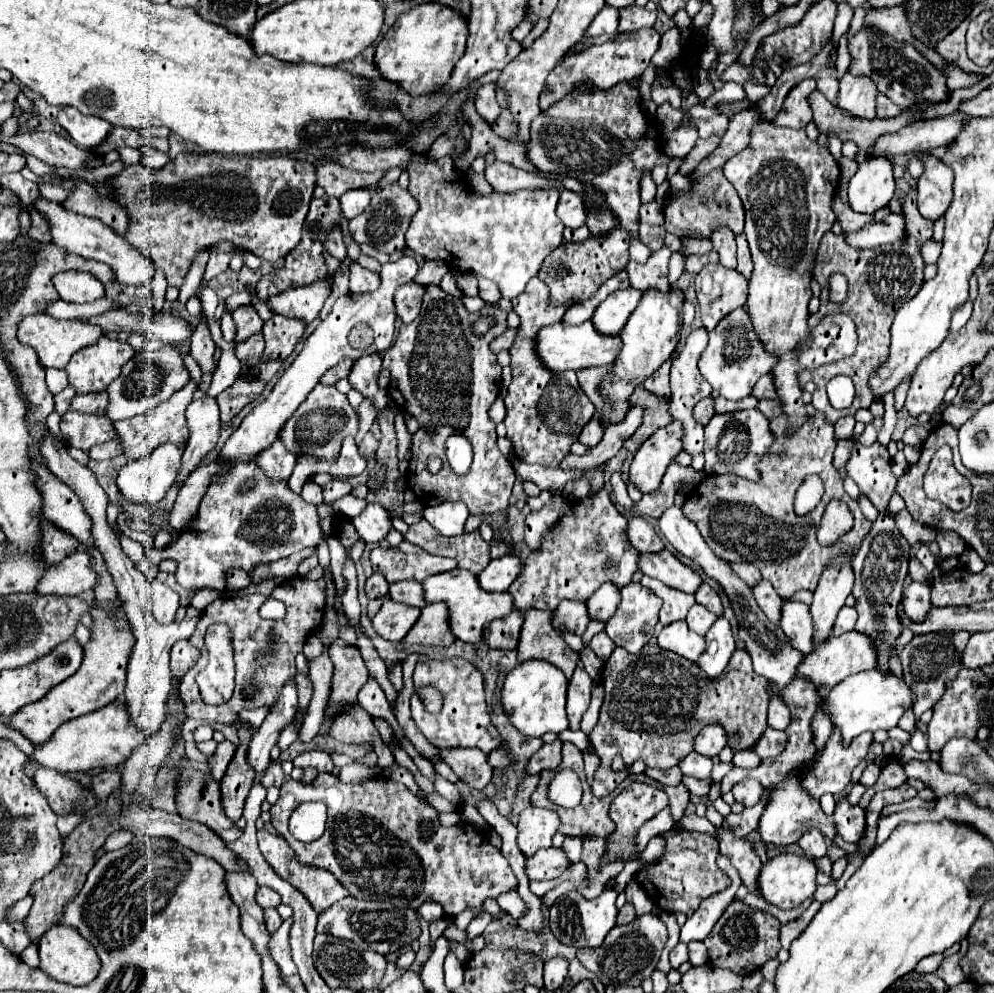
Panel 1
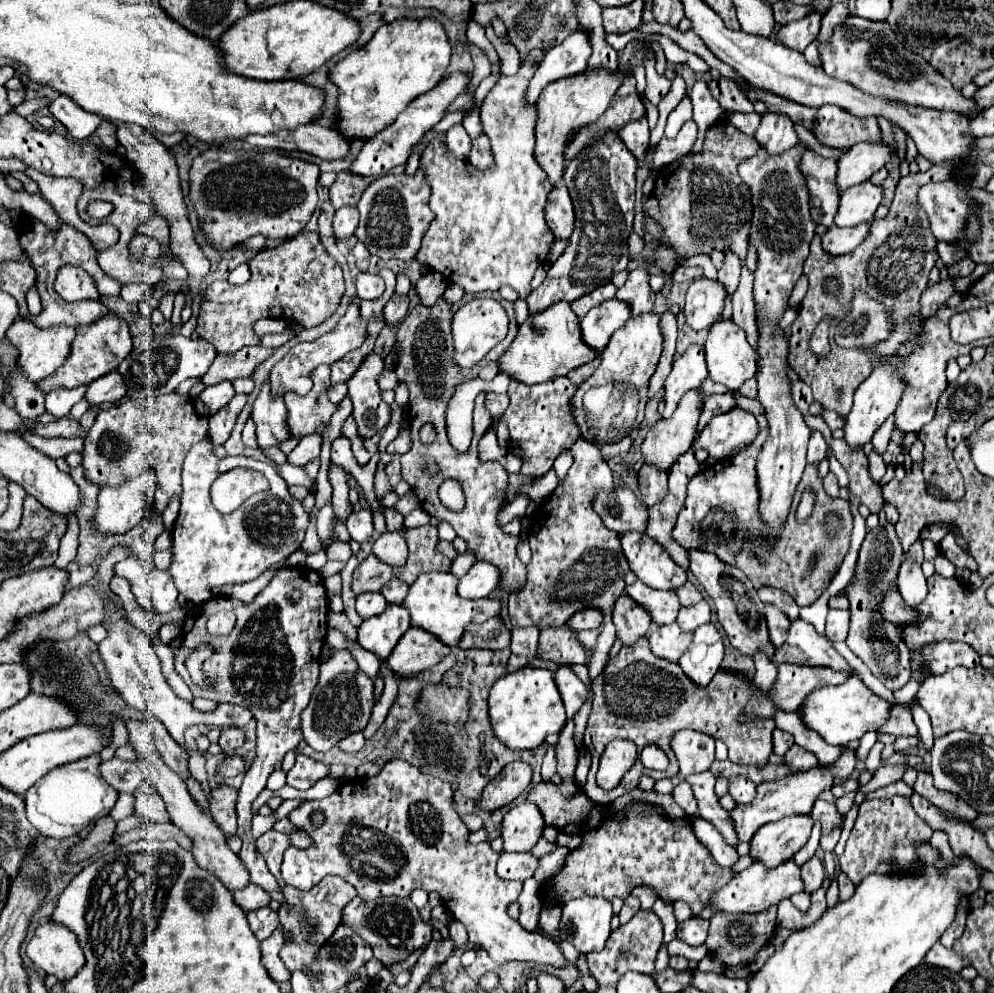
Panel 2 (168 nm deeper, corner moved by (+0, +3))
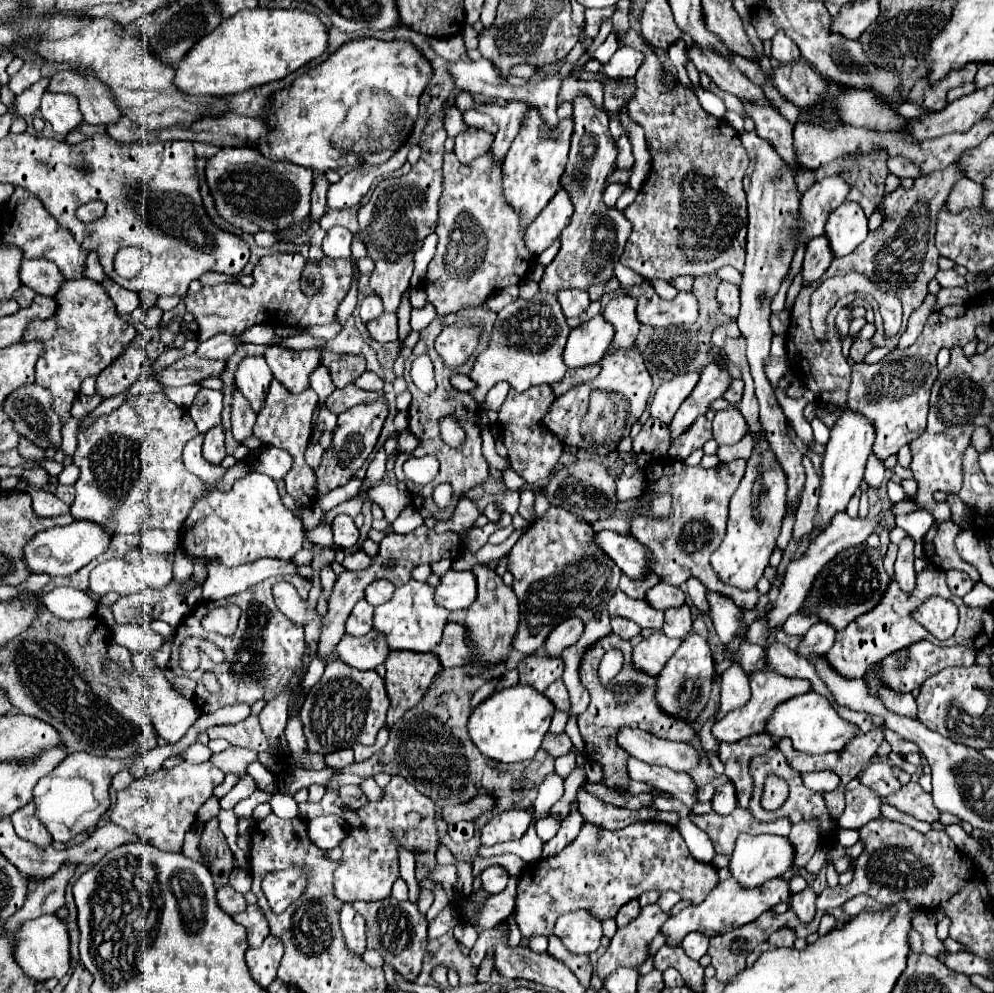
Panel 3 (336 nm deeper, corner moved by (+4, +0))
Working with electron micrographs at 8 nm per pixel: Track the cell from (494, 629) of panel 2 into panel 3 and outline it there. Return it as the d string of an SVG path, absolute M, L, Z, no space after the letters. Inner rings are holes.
M448 622L442 642L432 652L438 656L444 668L466 664L466 654L470 654L470 650L466 650L466 626Z

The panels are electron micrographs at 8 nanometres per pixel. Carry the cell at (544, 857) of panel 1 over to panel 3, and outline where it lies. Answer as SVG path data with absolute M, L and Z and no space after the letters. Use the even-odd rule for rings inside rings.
M488 866L484 872L482 872L482 888L490 894L498 894L506 888L510 880L510 874L504 866Z

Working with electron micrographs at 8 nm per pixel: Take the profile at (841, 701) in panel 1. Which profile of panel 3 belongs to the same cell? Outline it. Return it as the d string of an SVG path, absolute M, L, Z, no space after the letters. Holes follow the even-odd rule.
M806 692L800 694L798 698L790 698L788 702L782 702L782 706L774 710L770 722L766 724L766 732L770 732L774 742L788 736L794 748L804 754L828 754L842 750L842 746L846 746L850 738L858 736L858 726L846 722L844 718L838 718L838 712L834 710L834 706L830 706L828 698L822 698L822 694Z

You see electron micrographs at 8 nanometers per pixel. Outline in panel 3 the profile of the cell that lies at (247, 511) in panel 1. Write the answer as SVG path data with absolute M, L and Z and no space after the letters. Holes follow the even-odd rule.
M198 434L196 438L192 438L186 446L184 446L184 466L188 472L192 472L194 476L198 476L204 484L206 484L206 494L202 494L202 498L198 498L198 502L194 502L184 526L182 526L182 534L180 534L180 548L184 550L184 554L188 558L194 560L218 560L224 568L234 568L246 562L256 562L260 558L282 558L282 560L290 560L300 548L302 548L302 522L284 508L278 488L274 484L272 478L266 478L266 474L248 474L240 480L234 482L234 488L230 492L220 492L216 490L216 482L228 472L226 468L222 468L220 464L210 464L206 462L206 458L202 458L202 442L204 442L204 434Z

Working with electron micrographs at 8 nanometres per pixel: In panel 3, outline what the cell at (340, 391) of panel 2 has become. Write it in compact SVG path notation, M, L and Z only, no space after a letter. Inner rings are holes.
M324 366L314 370L314 374L310 376L310 388L320 396L320 404L324 404L326 398L336 390L332 380L330 380L330 374L328 374L328 370Z

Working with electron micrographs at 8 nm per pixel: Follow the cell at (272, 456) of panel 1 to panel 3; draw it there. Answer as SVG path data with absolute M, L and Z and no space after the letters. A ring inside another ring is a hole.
M246 358L240 362L236 372L236 386L250 402L254 412L262 410L262 402L266 400L266 390L270 388L272 378L274 376L270 374L264 358Z

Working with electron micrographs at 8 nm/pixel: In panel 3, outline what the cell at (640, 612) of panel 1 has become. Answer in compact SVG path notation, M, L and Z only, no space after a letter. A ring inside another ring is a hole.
M612 618L610 626L612 626L612 632L618 634L622 640L630 640L630 638L638 636L640 630L642 630L636 622L630 622L626 618Z

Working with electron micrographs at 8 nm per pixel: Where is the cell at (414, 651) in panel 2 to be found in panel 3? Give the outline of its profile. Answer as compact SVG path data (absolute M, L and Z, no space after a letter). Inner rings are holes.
M392 650L388 660L386 660L386 692L390 698L390 710L388 710L388 726L394 726L394 722L412 706L416 706L422 696L426 694L428 686L432 684L434 676L440 672L442 664L438 662L438 658L434 658L434 654L426 652L426 654L414 654L410 650Z

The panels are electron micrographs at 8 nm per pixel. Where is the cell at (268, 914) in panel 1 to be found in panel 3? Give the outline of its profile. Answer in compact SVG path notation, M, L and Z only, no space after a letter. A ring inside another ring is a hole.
M248 906L246 912L240 912L240 914L234 914L234 920L238 924L242 924L246 930L248 930L248 944L258 948L262 946L264 938L270 934L270 928L268 928L268 922L266 922L266 916L262 914L260 906Z

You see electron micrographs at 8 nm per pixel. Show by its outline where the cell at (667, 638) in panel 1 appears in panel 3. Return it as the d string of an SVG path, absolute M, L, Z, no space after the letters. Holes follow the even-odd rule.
M662 630L652 632L640 644L634 646L634 664L646 674L658 674L662 666L672 658L682 640L668 638Z

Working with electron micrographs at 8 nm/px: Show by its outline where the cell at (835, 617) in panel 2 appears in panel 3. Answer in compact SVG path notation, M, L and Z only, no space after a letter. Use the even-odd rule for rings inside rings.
M816 622L806 634L804 640L798 646L798 654L808 658L812 654L824 654L834 644L836 630L832 626L826 626L826 622Z

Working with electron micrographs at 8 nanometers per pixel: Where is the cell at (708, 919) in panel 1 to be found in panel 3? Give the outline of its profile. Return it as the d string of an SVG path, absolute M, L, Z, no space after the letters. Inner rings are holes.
M690 932L684 940L682 940L682 948L684 952L694 958L694 960L700 960L706 950L708 950L708 938L706 934L698 934L698 932Z

